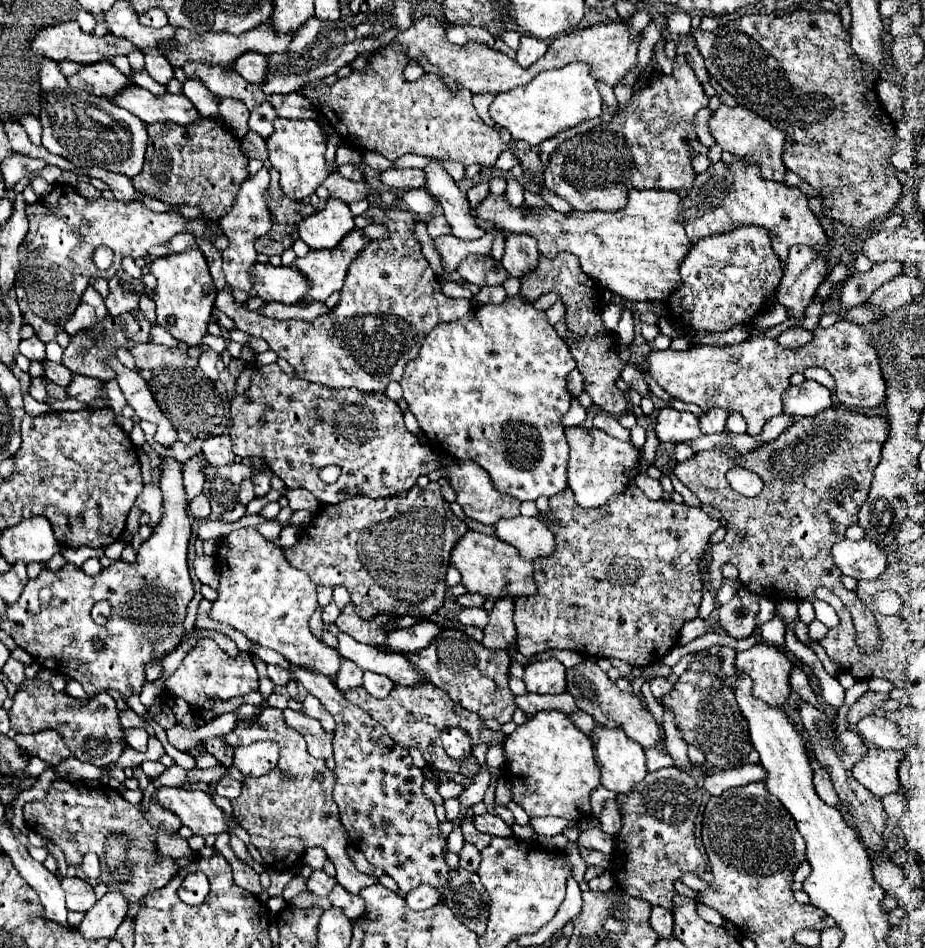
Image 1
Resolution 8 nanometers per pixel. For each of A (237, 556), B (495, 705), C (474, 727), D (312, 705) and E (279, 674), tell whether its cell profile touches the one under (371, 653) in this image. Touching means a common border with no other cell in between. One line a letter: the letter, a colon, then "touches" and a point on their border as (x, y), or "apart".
A: touches (340, 653)
B: touches (415, 667)
C: touches (410, 686)
D: apart
E: apart

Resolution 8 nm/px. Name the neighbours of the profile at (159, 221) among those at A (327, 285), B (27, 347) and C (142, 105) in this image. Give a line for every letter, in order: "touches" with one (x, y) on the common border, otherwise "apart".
A: apart
B: touches (40, 339)
C: apart

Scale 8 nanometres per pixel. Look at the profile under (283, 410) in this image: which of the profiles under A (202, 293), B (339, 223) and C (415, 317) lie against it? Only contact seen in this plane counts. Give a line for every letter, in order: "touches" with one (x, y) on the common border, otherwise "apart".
A: apart
B: apart
C: touches (341, 387)

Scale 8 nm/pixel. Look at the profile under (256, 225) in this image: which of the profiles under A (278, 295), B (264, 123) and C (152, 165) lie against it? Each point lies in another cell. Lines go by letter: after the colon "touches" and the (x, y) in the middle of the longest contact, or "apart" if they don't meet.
A: touches (249, 275)
B: apart
C: touches (234, 199)

